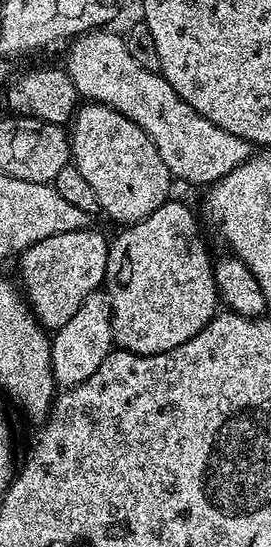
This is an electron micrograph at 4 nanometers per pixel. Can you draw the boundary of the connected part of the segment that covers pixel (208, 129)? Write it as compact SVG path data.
M108 28L91 29L68 42L63 68L75 83L78 94L90 102L106 105L131 119L155 143L159 159L167 163L170 178L186 181L189 185L212 186L235 167L239 167L253 156L255 149L249 142L215 127L211 119L203 119L167 83L160 73L143 71L131 54L127 52L124 36L120 32L109 33Z

